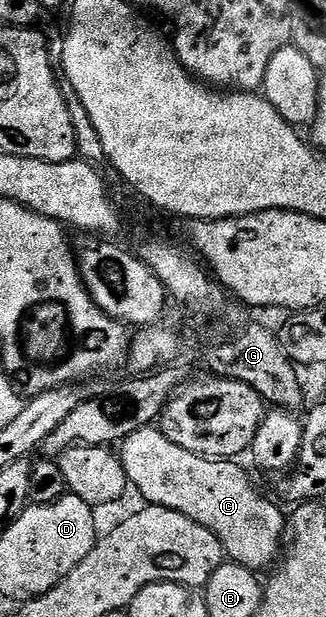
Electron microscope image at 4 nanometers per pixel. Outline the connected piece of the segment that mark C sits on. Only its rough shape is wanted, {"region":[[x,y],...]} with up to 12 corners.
{"region":[[156,426],[119,454],[146,504],[211,529],[232,562],[278,562],[286,512],[240,462]]}

